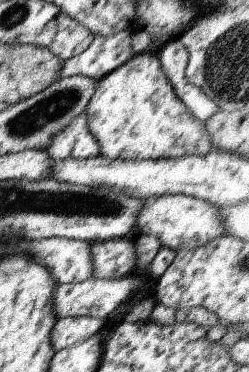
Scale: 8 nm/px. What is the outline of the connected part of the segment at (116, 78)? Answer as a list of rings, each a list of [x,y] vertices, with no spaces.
[[[138,53],[122,66],[96,82],[94,94],[87,104],[86,116],[90,132],[99,144],[99,154],[109,159],[141,161],[177,159],[188,155],[204,156],[210,152],[210,135],[205,122],[197,119],[177,97],[156,56]]]

